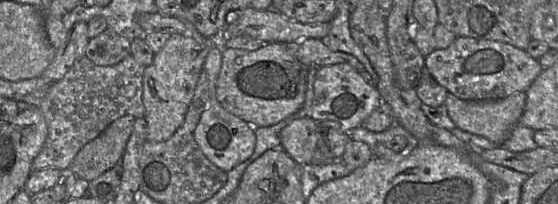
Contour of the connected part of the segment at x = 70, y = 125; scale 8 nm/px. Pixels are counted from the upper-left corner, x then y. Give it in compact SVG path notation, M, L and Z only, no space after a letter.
M132 55L115 66L99 66L84 56L61 80L51 84L39 106L48 135L41 152L32 162L32 172L45 168L68 169L82 147L98 137L112 122L126 115L145 117L144 69Z

